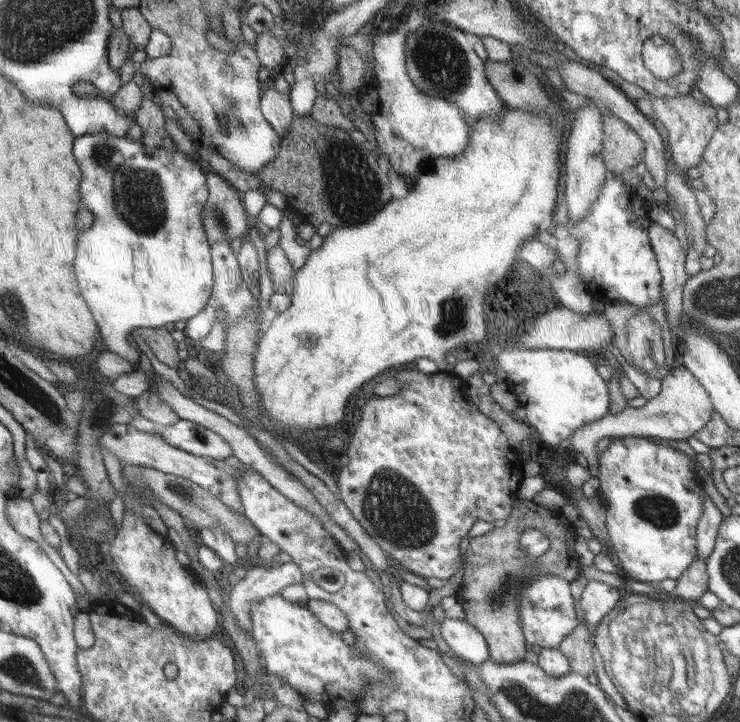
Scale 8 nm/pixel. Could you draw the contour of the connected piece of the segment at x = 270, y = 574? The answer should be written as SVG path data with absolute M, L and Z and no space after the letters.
M259 561L246 571L246 577L234 584L227 600L232 614L238 620L242 630L251 633L250 608L254 602L260 602L270 596L280 594L282 588L289 584L302 584L304 572L298 564L290 561L278 568L262 564Z

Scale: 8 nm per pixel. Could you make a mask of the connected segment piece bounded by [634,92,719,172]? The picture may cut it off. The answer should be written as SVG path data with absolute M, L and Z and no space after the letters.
M648 92L647 98L636 99L635 105L648 119L658 120L668 132L670 144L668 154L675 167L686 172L691 167L697 167L703 159L707 144L711 142L712 135L719 126L716 110L712 104L704 104L690 93L680 97L658 97Z

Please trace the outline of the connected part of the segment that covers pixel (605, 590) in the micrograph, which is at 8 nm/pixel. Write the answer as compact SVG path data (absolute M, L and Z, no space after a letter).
M589 580L580 598L584 620L594 627L617 606L622 598L620 588L602 581Z

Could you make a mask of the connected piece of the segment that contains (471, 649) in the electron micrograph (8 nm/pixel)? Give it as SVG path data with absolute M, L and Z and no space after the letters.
M444 619L439 625L439 630L446 644L464 660L472 664L482 664L491 658L490 646L487 639L466 620Z

